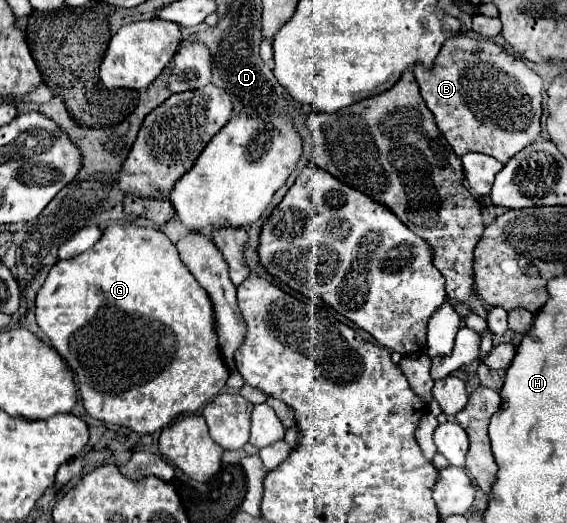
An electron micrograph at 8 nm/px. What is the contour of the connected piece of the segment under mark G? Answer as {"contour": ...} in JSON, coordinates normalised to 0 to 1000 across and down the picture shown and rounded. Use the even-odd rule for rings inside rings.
{"contour":[[[198,428],[162,478],[127,497],[102,497],[67,554],[63,612],[131,707],[152,788],[162,799],[226,815],[247,830],[268,830],[310,795],[346,788],[395,742],[406,719],[384,673],[367,562],[321,505],[300,455],[272,432]]]}

